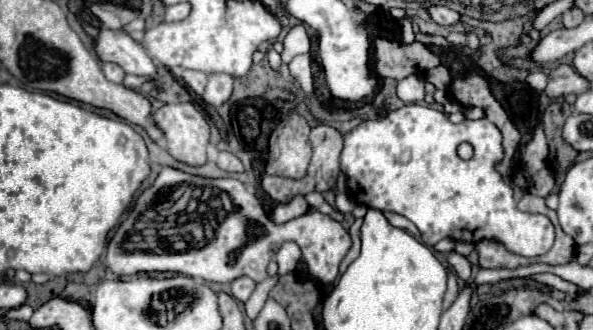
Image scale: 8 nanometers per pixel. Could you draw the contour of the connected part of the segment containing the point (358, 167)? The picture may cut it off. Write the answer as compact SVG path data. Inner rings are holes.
M409 104L401 110L387 114L385 118L377 118L369 124L359 124L355 130L343 136L343 152L341 152L341 170L347 176L347 192L349 198L367 208L375 208L381 212L397 212L409 218L417 230L421 232L421 240L425 246L433 248L439 240L463 240L477 244L481 240L501 242L509 252L521 256L539 256L545 254L553 246L553 224L547 216L533 216L517 210L517 202L513 196L513 188L509 182L501 178L495 170L503 158L501 132L495 124L485 118L479 120L463 120L461 124L449 122L447 114L431 108ZM461 142L469 142L473 146L473 158L461 160L457 156L457 146Z

